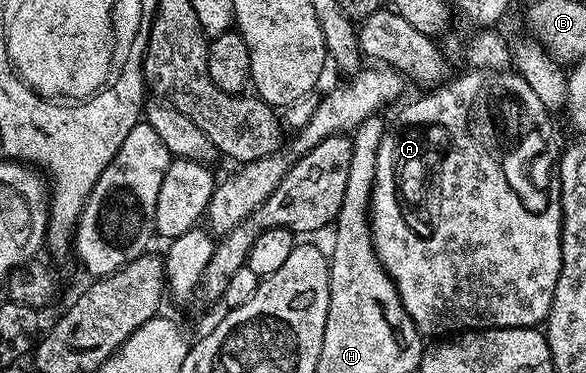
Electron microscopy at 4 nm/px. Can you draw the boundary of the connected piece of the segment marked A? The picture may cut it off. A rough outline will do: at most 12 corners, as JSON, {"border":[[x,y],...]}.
{"border":[[513,70],[386,129],[383,269],[423,336],[538,327],[560,143]]}

